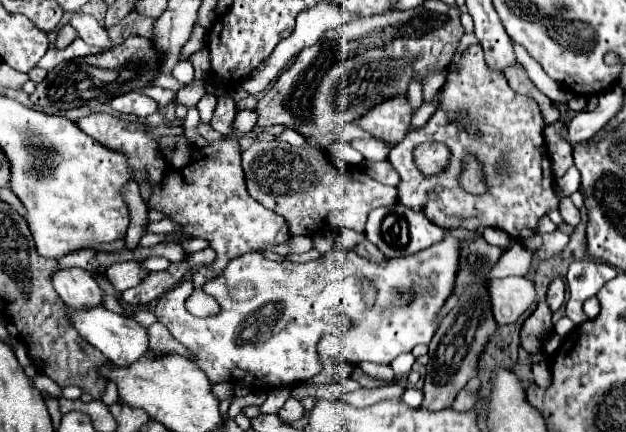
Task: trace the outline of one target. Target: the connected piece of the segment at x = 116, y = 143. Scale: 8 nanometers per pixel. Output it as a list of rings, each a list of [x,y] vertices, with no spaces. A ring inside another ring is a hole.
[[[241,110],[237,112],[231,136],[227,136],[223,142],[195,148],[185,136],[151,138],[145,124],[125,122],[109,114],[89,114],[77,122],[77,126],[97,142],[111,150],[123,152],[129,158],[129,166],[133,168],[133,178],[137,182],[145,176],[149,178],[153,194],[147,206],[169,214],[171,220],[185,226],[181,232],[169,234],[167,242],[177,242],[181,234],[193,234],[195,238],[209,240],[211,248],[216,252],[216,261],[193,274],[195,288],[219,276],[219,272],[223,272],[223,268],[227,268],[233,258],[239,258],[247,252],[261,252],[271,244],[285,244],[291,238],[285,218],[263,208],[249,196],[245,188],[237,138],[251,132],[255,124],[257,112]],[[171,142],[177,144],[177,150],[167,148]]]

